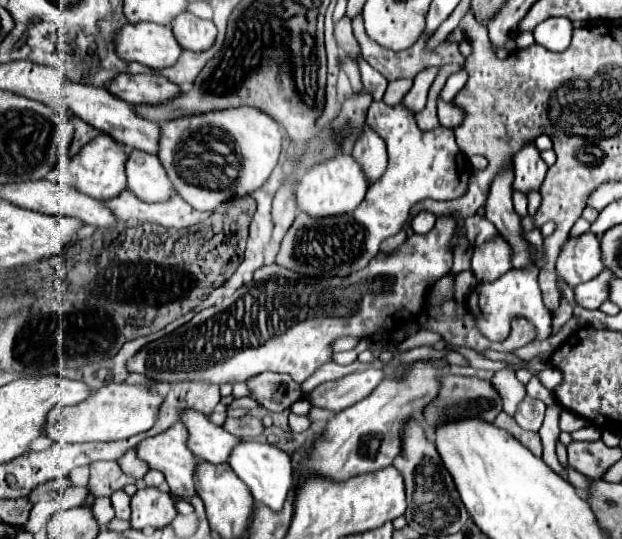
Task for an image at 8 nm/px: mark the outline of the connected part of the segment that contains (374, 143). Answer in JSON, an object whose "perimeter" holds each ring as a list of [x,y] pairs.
{"perimeter":[[[361,135],[355,141],[353,155],[363,165],[369,181],[377,181],[387,167],[387,149],[379,135]]]}

